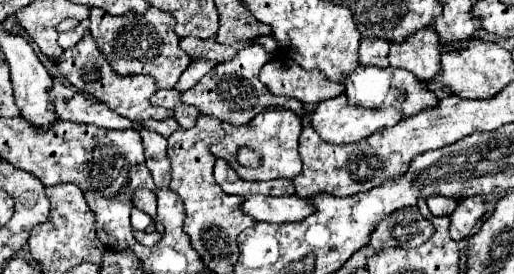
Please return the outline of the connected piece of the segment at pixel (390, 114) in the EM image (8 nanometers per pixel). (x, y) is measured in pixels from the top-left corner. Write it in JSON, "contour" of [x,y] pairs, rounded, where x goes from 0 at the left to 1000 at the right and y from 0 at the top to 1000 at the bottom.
{"contour":[[[658,347],[658,354],[646,354],[646,361],[634,361],[634,369],[619,376],[615,405],[607,412],[607,456],[611,456],[615,485],[634,522],[646,522],[646,529],[696,522],[696,515],[720,500],[724,485],[732,485],[735,471],[770,456],[778,434],[782,427],[774,420],[770,398],[708,398],[708,391],[693,391],[693,383],[681,383],[669,347]]]}

